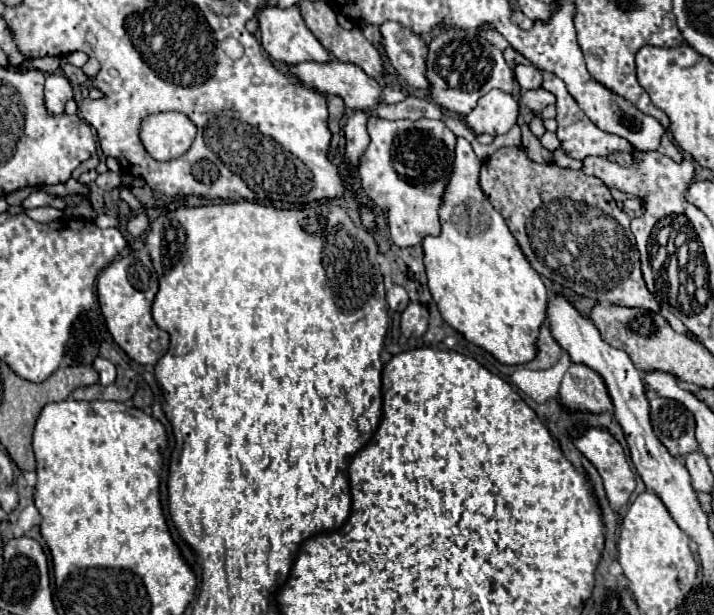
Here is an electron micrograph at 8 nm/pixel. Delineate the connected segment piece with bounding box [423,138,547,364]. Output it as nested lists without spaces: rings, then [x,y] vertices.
[[[457,138],[453,172],[441,196],[441,234],[423,238],[423,262],[427,268],[429,290],[439,306],[443,320],[451,328],[459,330],[469,342],[491,352],[501,364],[525,364],[535,358],[535,340],[547,310],[547,288],[541,276],[531,268],[529,260],[523,256],[523,250],[511,236],[503,216],[489,204],[487,196],[479,188],[481,164],[483,162],[475,156],[471,144],[465,138]]]

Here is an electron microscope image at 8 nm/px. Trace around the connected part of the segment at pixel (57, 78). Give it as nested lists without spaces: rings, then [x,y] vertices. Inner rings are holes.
[[[47,74],[45,80],[45,104],[49,112],[61,114],[65,108],[65,102],[73,98],[73,90],[69,80],[63,74]]]

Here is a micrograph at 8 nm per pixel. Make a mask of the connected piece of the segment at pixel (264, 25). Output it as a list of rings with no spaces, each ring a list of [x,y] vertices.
[[[267,6],[259,10],[259,32],[261,32],[261,44],[267,50],[267,54],[273,60],[279,60],[287,66],[295,66],[295,64],[303,64],[303,62],[331,62],[331,54],[321,46],[321,42],[313,36],[313,32],[305,26],[299,8],[291,6],[291,8],[277,8],[277,6]]]

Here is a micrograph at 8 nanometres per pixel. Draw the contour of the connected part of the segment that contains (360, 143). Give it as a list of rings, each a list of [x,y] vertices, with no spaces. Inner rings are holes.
[[[355,110],[345,118],[345,124],[343,124],[343,132],[345,132],[345,140],[347,140],[345,156],[351,166],[359,164],[359,156],[363,154],[363,150],[369,144],[369,134],[367,134],[365,124],[367,124],[367,116],[361,110]]]

